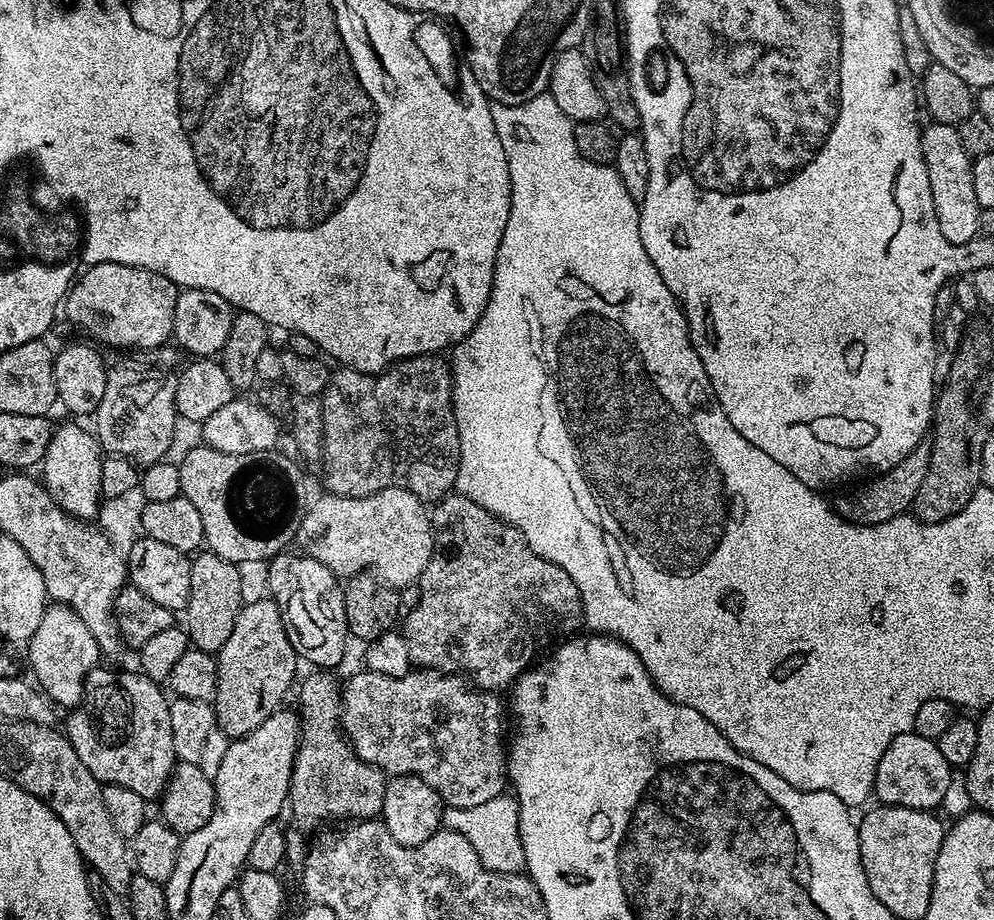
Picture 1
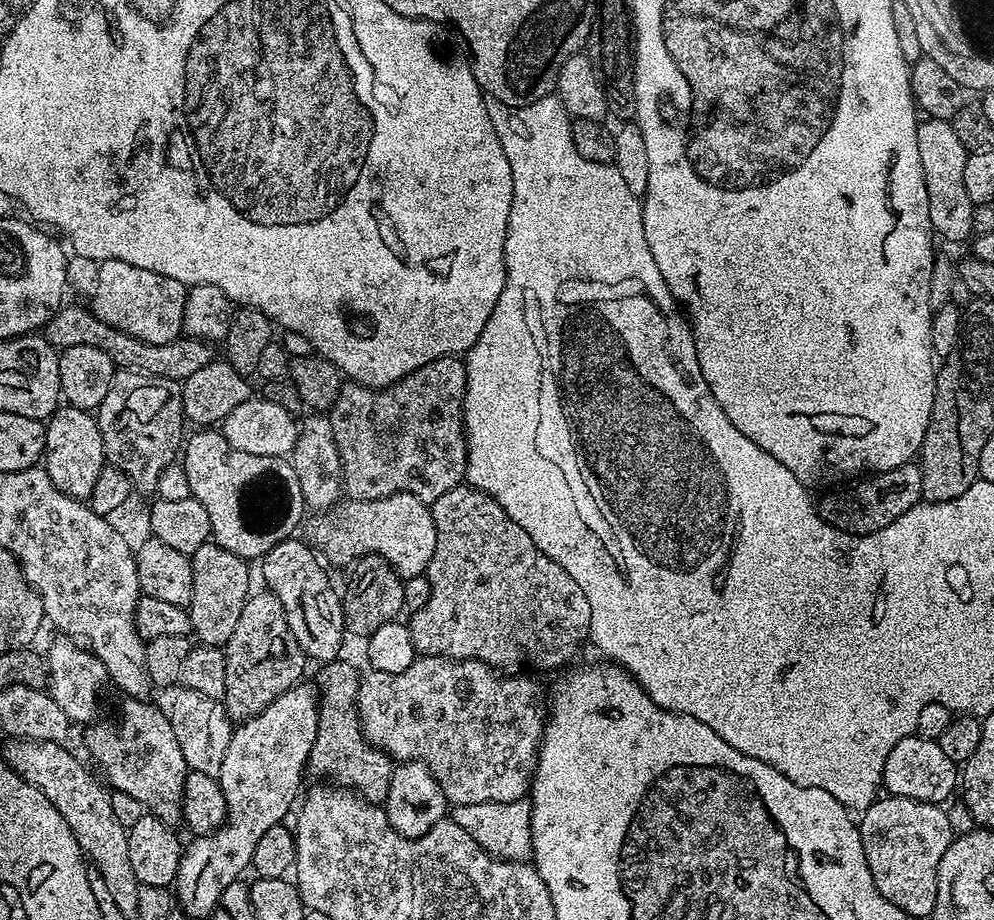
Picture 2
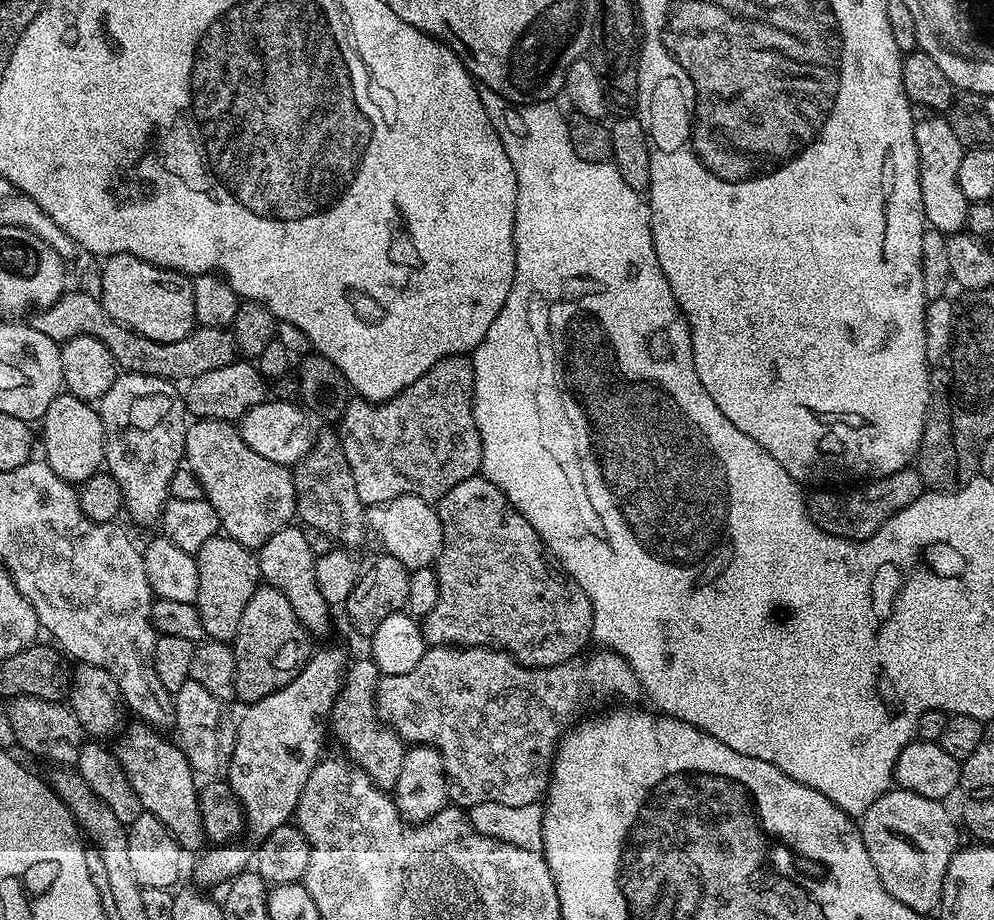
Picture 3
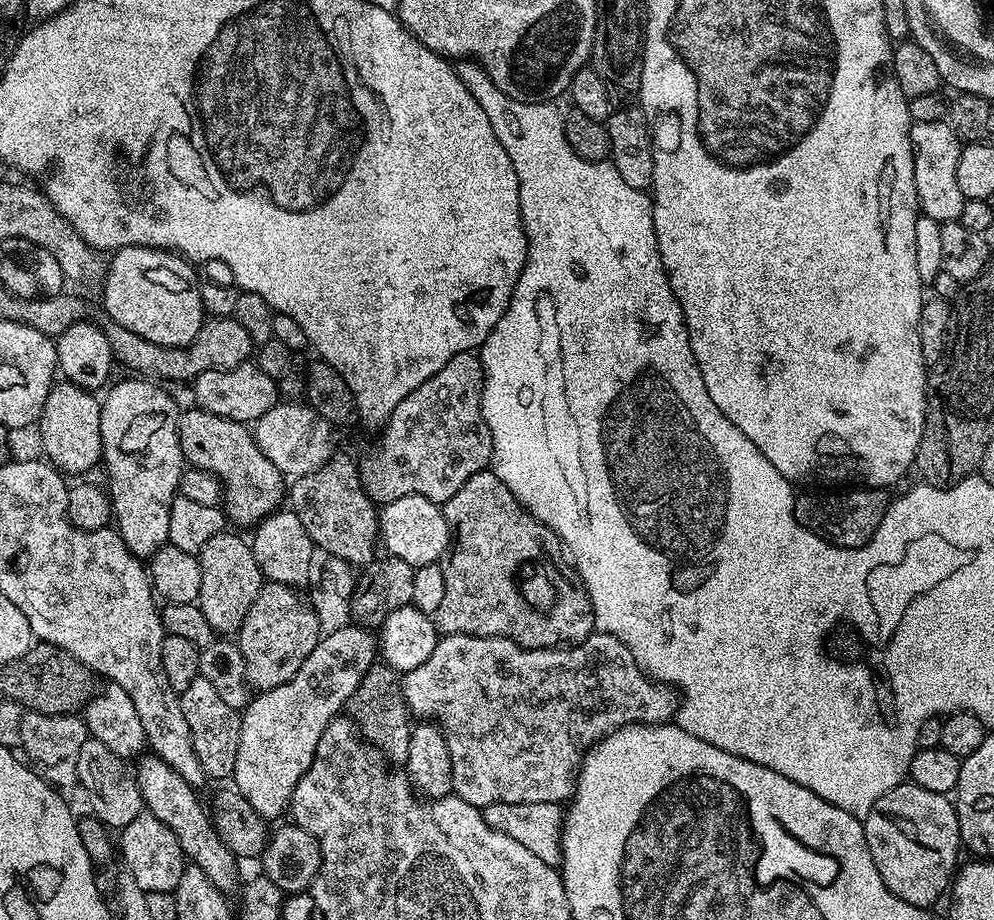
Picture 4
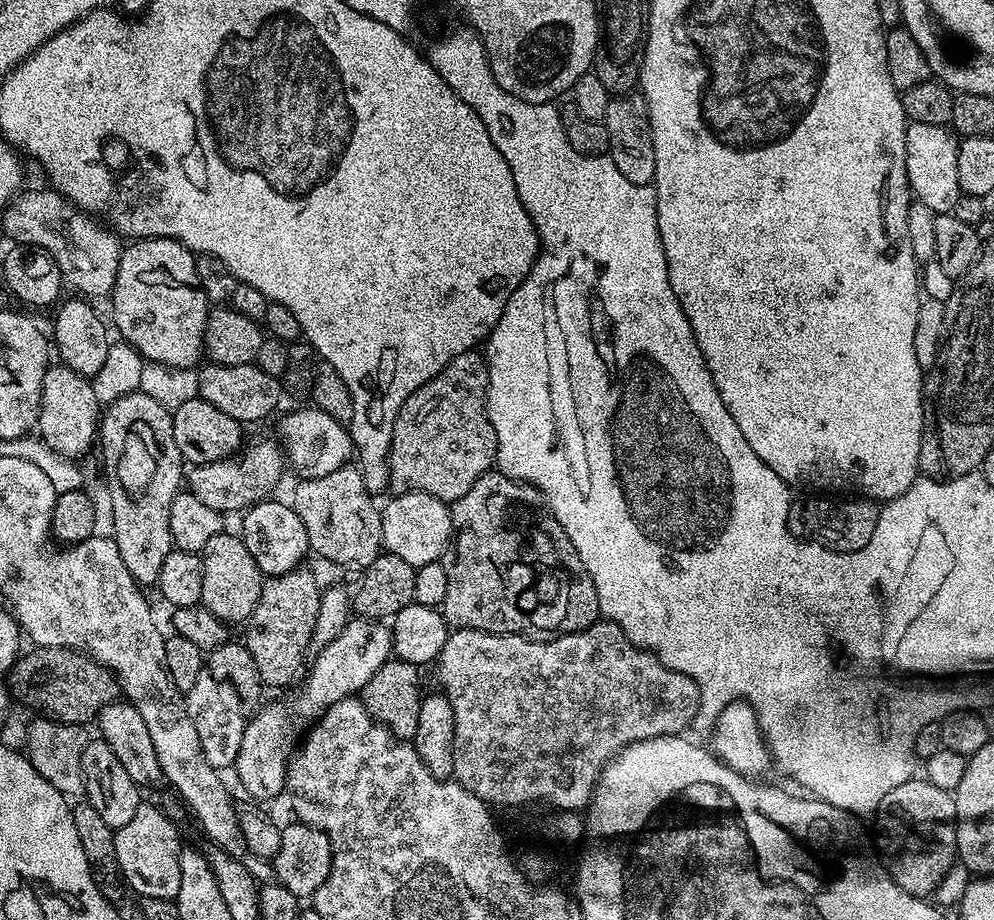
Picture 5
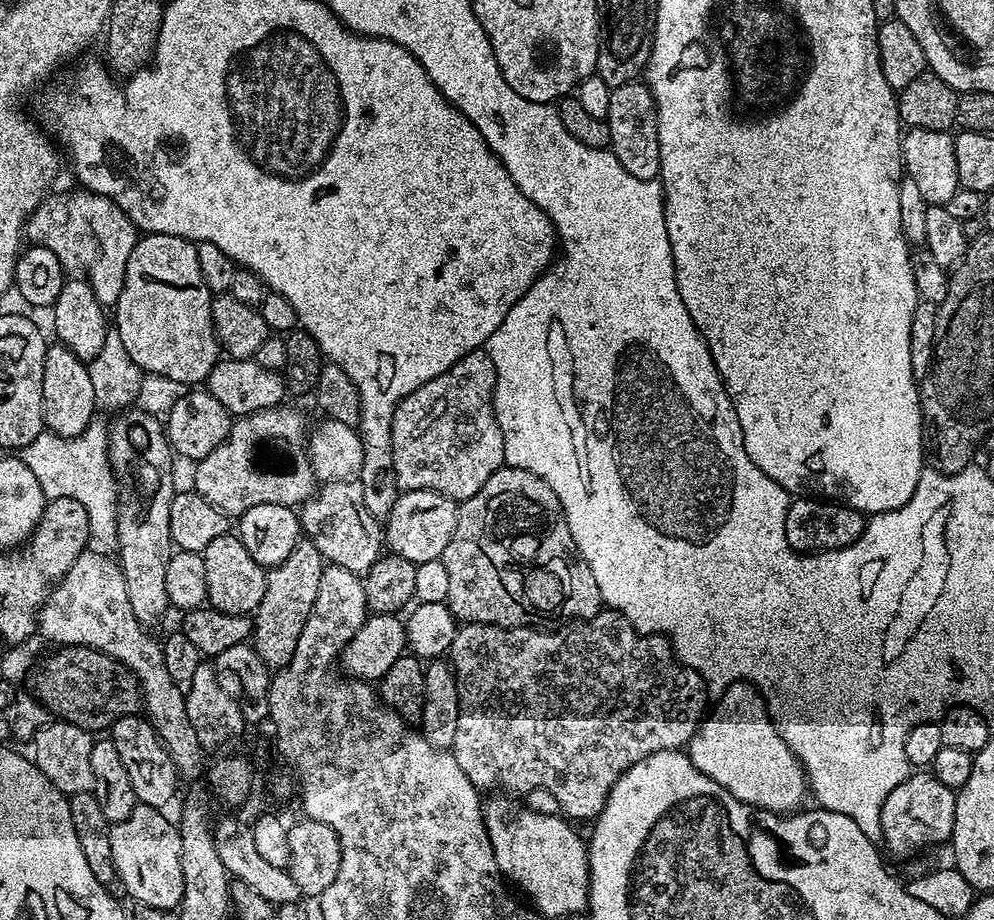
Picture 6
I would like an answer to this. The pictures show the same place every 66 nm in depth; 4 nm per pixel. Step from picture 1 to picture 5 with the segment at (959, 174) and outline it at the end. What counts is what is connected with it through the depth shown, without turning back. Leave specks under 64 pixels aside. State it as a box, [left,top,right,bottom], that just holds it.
[906,122,961,214]

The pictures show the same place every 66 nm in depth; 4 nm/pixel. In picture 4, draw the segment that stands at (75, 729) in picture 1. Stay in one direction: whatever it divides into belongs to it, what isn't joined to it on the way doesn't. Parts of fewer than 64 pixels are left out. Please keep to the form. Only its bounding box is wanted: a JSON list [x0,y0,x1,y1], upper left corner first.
[134,754,242,894]

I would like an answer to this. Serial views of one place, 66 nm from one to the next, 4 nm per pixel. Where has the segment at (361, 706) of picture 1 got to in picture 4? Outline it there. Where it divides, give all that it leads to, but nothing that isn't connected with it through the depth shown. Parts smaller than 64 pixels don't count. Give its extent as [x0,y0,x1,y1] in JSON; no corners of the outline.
[402,631,678,809]

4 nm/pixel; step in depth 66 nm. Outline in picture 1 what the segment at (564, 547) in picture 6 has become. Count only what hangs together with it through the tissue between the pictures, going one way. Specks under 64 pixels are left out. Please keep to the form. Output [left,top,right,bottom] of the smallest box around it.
[402,494,584,692]

